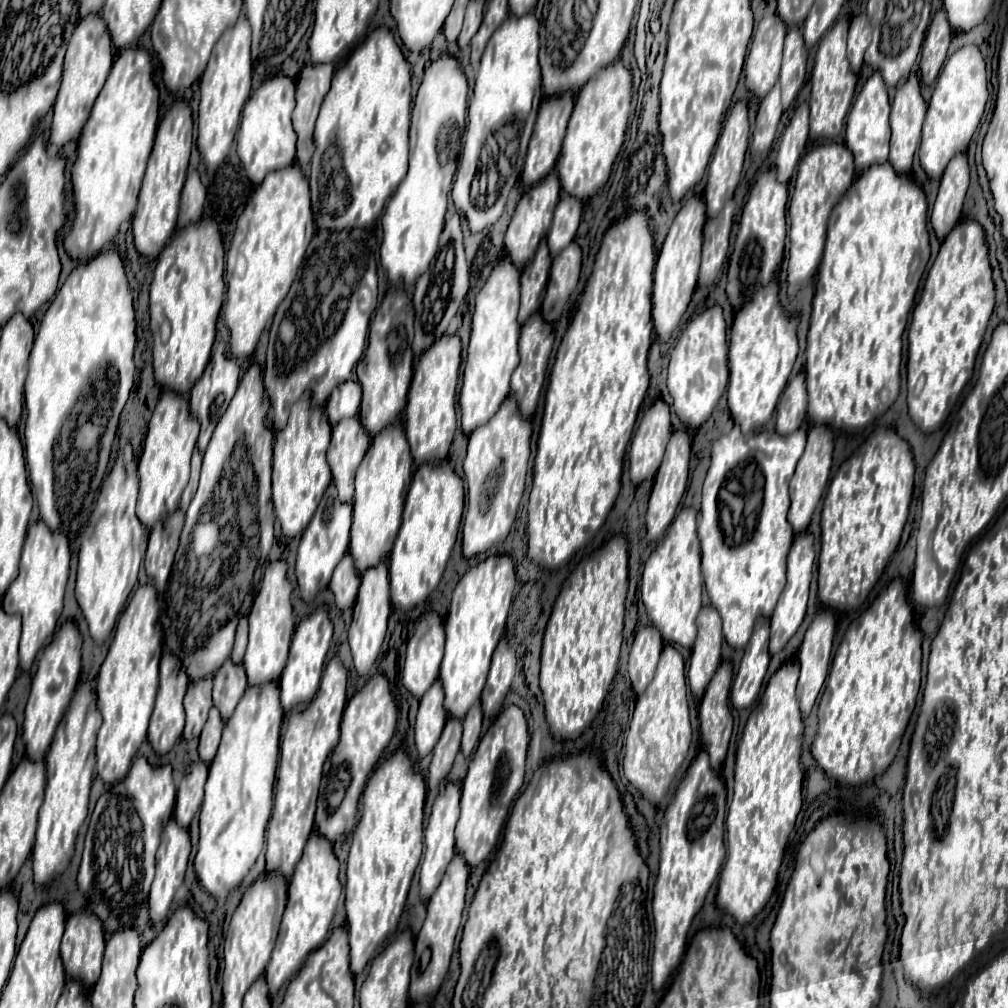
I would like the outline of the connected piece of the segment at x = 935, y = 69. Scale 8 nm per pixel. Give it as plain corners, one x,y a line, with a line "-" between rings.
944,7
938,9
928,25
928,31
926,31
926,39
922,43
922,59
920,59
920,77
926,85
934,83
942,65
944,65
944,59
946,59
946,51
948,51
948,45
950,45
950,39
952,39
952,27
946,19
946,11

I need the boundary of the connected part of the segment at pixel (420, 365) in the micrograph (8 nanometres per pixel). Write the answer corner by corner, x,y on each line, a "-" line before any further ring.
442,335
428,347
418,359
408,389
408,403
404,409
406,417
406,439
410,453
416,465
428,461
442,461
448,455
454,431
456,431
456,387
458,387
458,369
460,369
460,339
458,335

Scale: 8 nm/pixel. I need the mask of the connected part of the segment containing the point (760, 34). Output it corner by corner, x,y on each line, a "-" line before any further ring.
778,15
764,17
754,29
754,37
744,63
744,75
746,87
754,91
758,99
762,99
778,79
784,35
786,25

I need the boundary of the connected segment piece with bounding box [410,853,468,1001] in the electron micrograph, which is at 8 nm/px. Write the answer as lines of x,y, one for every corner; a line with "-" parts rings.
456,853
450,865
446,867
446,873
442,877
442,883
434,891
434,895
428,901
428,913
426,921
416,937
414,947
414,965
412,965
412,979
410,979
410,999
422,999
422,997
434,997
444,981
444,975
450,965
450,957
454,951
454,939
456,931
460,927
462,909
464,909
464,895
466,895
466,881
468,881
468,865
464,863
462,855

